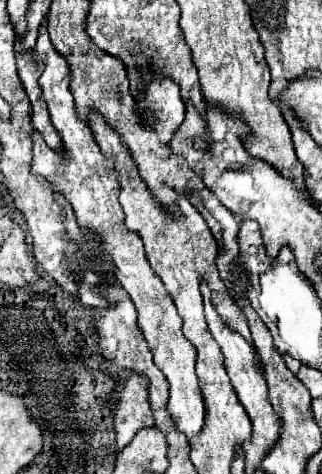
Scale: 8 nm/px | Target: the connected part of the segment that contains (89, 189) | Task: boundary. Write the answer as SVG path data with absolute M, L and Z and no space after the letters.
M47 18L43 20L43 26L39 28L39 38L33 50L27 52L27 58L35 58L35 62L43 62L43 74L39 78L39 84L43 88L43 98L47 102L51 122L61 138L63 152L49 150L49 146L43 142L43 136L33 128L31 140L33 140L33 170L35 174L45 176L55 190L59 190L65 200L73 206L77 222L83 230L89 234L97 234L103 244L103 252L107 252L115 266L119 282L125 284L125 292L129 294L133 306L137 308L137 322L143 332L143 338L149 344L149 350L153 354L155 366L163 372L163 376L169 382L169 404L167 410L173 416L175 428L183 432L189 440L199 436L205 422L205 402L203 394L197 384L195 376L195 346L187 342L183 334L183 320L179 318L179 312L175 310L175 304L171 302L171 296L167 290L163 290L163 282L155 278L155 272L151 266L147 266L147 258L143 254L143 242L139 242L137 234L131 234L123 222L123 210L119 206L119 180L115 178L115 164L111 158L107 158L99 144L93 138L93 132L89 124L85 124L79 114L75 114L75 102L73 94L69 90L69 76L71 70L67 70L67 60L53 48L49 34L47 34Z

